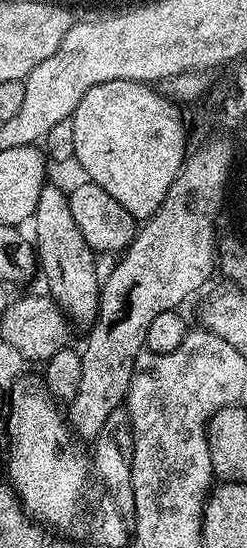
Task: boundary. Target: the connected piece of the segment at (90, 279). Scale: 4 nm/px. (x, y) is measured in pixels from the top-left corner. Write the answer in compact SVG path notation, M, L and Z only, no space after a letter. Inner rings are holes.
M48 183L40 191L36 211L32 218L36 240L36 256L40 266L40 277L46 280L49 296L75 326L89 327L94 324L98 314L98 294L100 292L100 273L94 250L84 243L76 219L72 219L72 207L67 190L54 183Z

